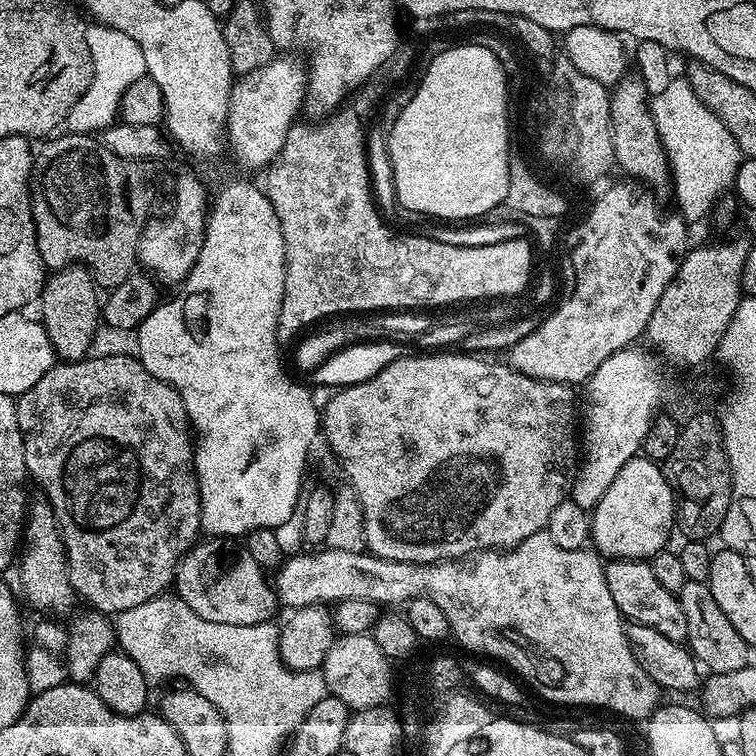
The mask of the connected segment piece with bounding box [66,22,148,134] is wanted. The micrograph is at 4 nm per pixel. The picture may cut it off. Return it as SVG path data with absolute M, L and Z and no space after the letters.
M89 23L86 27L86 46L90 46L92 55L92 84L70 110L66 128L72 134L100 134L111 124L117 123L122 94L126 94L130 85L138 82L138 78L148 71L144 49L134 42L134 38L130 38L130 34L122 34L122 30Z

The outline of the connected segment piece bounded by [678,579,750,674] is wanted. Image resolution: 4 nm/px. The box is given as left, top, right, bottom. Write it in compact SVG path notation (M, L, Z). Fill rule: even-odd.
M688 580L678 593L682 614L686 614L687 647L696 658L697 665L703 666L709 673L730 674L730 670L742 670L750 663L749 644L734 630L730 618L722 614L714 594L710 594L707 583L703 580ZM705 664L705 665L704 665Z

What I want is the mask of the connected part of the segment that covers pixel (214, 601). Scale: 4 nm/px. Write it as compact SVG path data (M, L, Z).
M204 538L193 544L189 548L188 553L180 560L180 565L176 567L176 579L174 581L175 595L180 596L182 602L186 602L186 606L190 606L190 610L194 610L194 614L198 614L198 618L206 618L206 622L218 622L220 625L256 625L269 623L273 619L272 615L275 614L276 608L278 609L278 601L273 585L270 583L269 577L268 580L264 577L267 576L265 569L261 568L258 562L251 557L251 554L243 547L235 548L232 544L235 543L228 538Z

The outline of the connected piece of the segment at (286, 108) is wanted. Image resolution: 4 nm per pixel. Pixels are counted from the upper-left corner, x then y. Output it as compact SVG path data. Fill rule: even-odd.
M273 58L269 64L262 66L249 76L237 79L232 85L230 94L230 106L228 107L228 122L226 125L226 148L232 156L244 168L267 169L268 165L276 159L286 142L286 134L293 124L297 123L296 116L302 112L302 103L306 98L306 76L292 60L280 60Z

